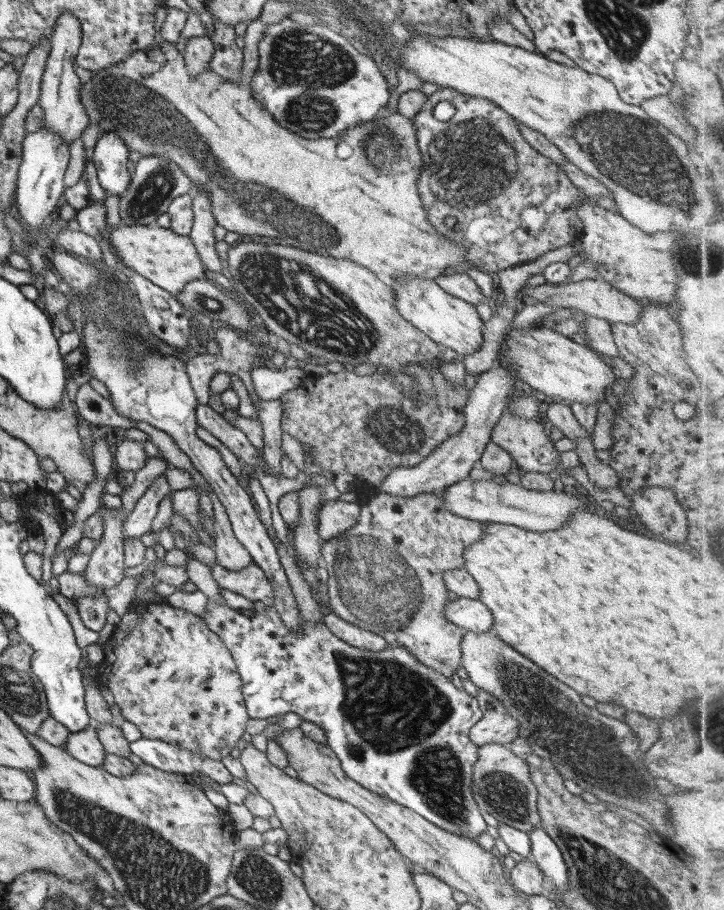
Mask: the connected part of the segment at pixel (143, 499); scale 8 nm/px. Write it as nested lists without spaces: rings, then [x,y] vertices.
[[[164,473],[156,477],[137,499],[133,510],[122,521],[123,540],[139,538],[151,528],[151,521],[164,496],[170,494],[170,488]]]

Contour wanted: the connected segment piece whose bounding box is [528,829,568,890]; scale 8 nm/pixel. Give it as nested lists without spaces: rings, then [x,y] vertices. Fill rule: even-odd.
[[[542,829],[531,830],[528,838],[531,860],[543,873],[545,880],[558,890],[566,890],[567,870],[560,850]]]

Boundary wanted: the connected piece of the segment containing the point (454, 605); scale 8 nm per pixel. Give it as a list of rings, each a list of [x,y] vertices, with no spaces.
[[[459,597],[458,600],[447,600],[444,615],[451,624],[475,634],[483,634],[492,628],[491,611],[477,599]]]

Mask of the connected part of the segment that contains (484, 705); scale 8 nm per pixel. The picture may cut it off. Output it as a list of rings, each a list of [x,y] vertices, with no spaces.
[[[477,689],[476,701],[482,712],[481,718],[469,729],[469,740],[476,746],[483,744],[497,743],[500,745],[509,745],[509,743],[518,736],[518,722],[506,710],[505,707],[491,693]]]

